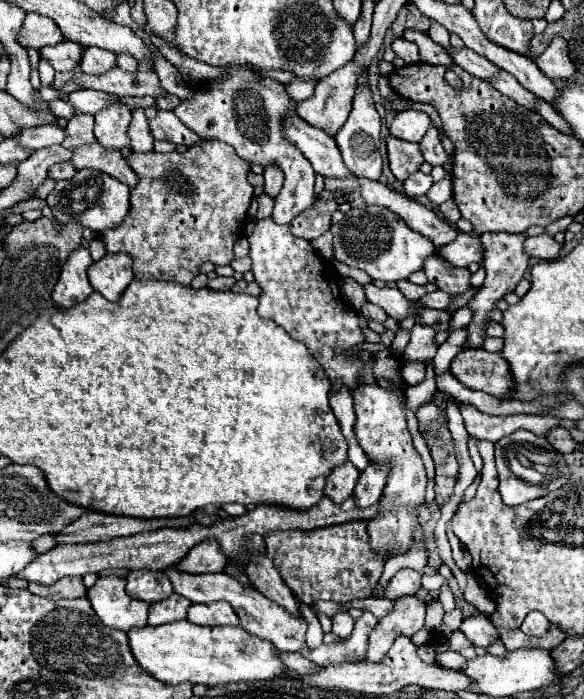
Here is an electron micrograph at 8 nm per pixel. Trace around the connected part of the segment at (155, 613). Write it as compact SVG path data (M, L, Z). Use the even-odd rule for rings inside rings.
M172 593L168 599L150 605L148 625L158 627L158 625L166 625L166 623L172 623L172 621L186 619L186 611L188 611L190 605L192 603L186 597L180 597L176 593Z

